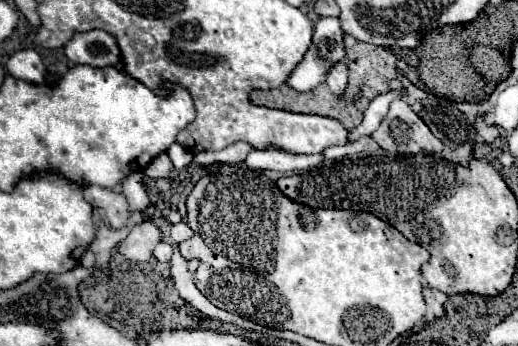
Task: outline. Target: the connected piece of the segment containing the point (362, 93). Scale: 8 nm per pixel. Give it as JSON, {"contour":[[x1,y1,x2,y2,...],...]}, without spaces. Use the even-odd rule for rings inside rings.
{"contour":[[349,34,345,36,345,52,347,52,347,66,349,66,349,86,345,92,345,100,339,100,331,94,331,90,321,90,317,86,311,92,297,92,289,86,279,86,273,90,253,90,251,100,253,104,259,106,269,106,269,108,279,108,279,110,289,110,289,112,301,112,301,114,319,114,327,118,339,120,347,130,353,130,357,124,361,124,363,112,367,110,369,102,391,90,391,88,401,88,401,76,397,72,397,58,383,46,359,42,357,38,351,38]]}

